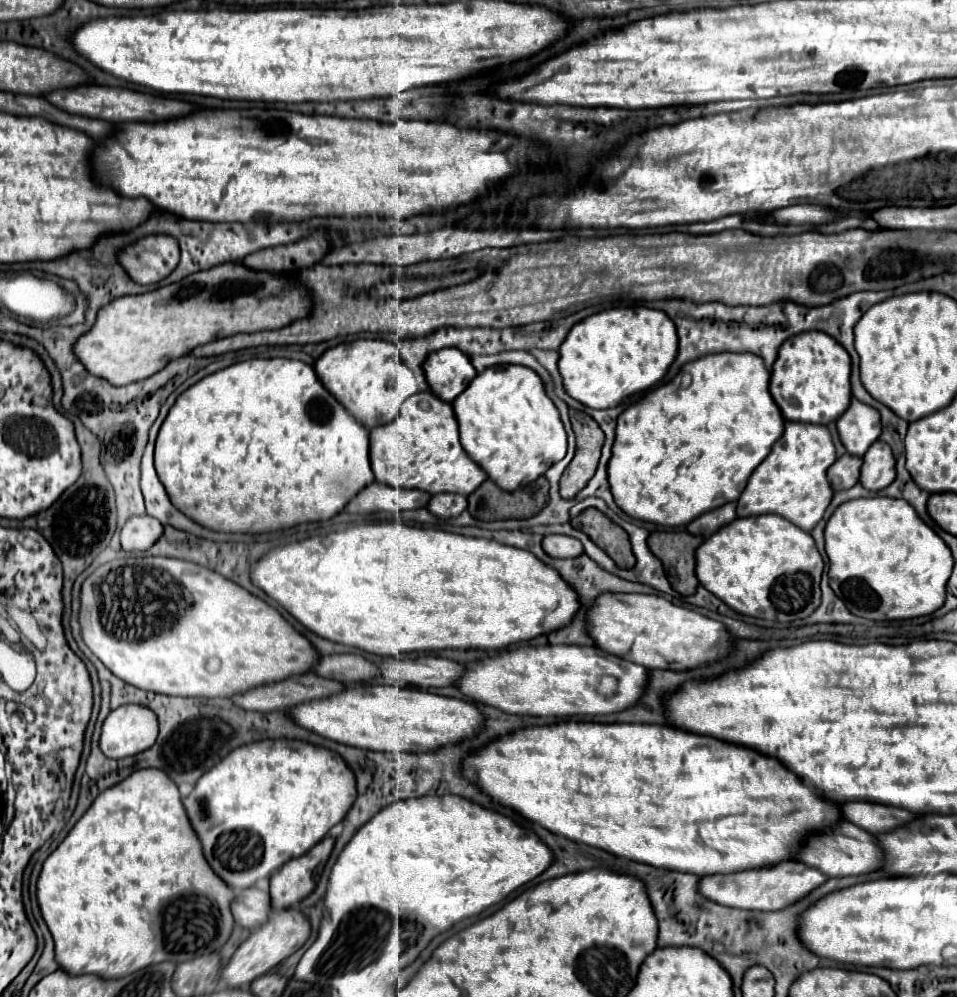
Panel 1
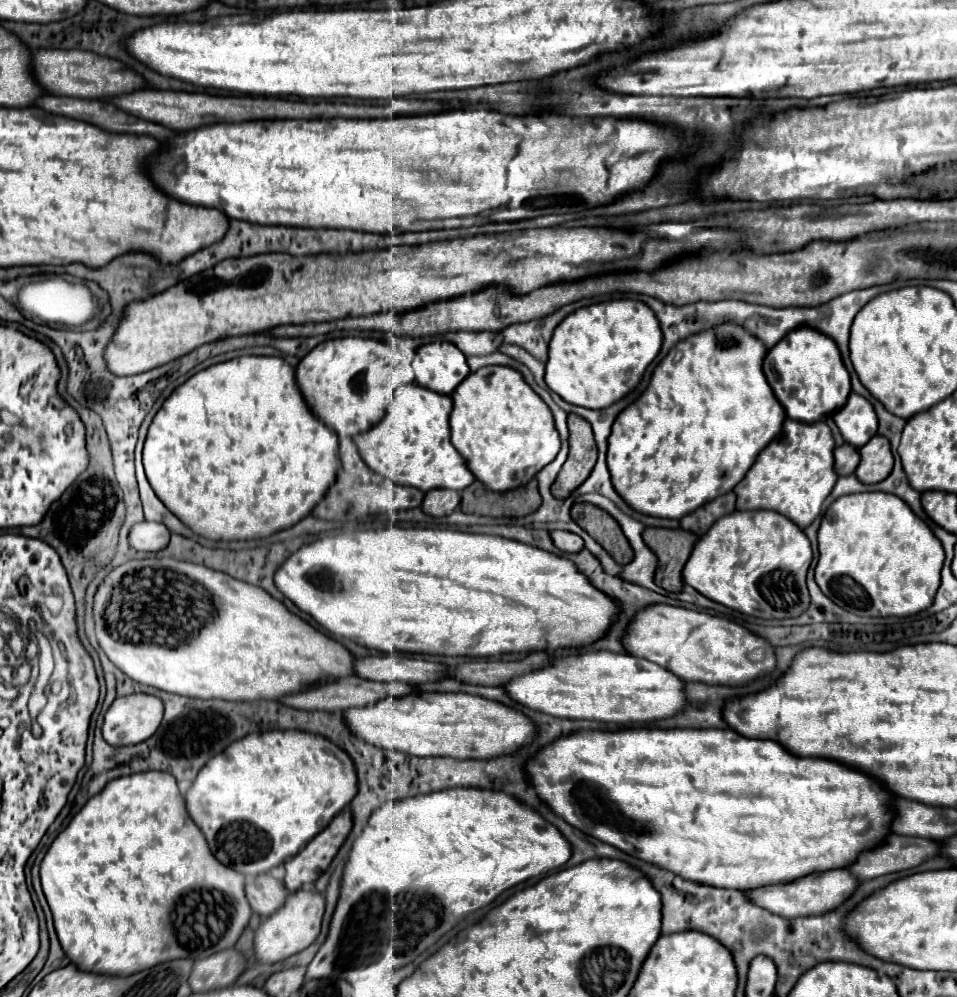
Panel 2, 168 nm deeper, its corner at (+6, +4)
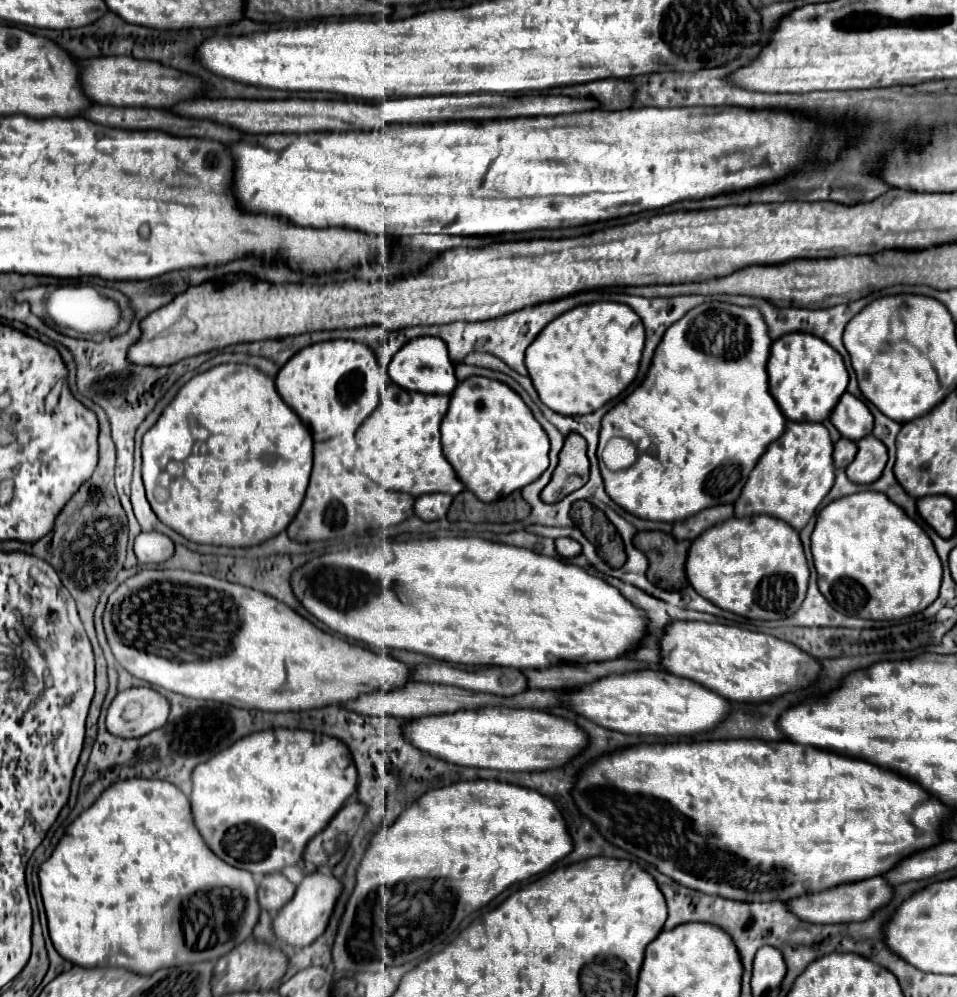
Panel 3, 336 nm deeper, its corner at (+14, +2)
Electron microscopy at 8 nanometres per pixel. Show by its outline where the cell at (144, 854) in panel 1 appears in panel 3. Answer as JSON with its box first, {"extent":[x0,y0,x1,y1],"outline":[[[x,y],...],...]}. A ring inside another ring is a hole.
{"extent":[38,778,260,974],"outline":[[[132,778],[132,780],[118,782],[116,786],[110,786],[108,790],[104,790],[102,796],[66,828],[66,834],[58,842],[52,856],[40,866],[38,876],[40,876],[40,890],[42,890],[42,900],[44,900],[46,916],[48,916],[50,940],[52,940],[56,952],[64,960],[68,960],[76,966],[84,966],[84,968],[118,966],[118,968],[132,970],[134,974],[152,974],[160,968],[168,968],[168,966],[182,966],[182,964],[204,962],[204,960],[214,962],[220,956],[228,954],[238,944],[242,944],[246,938],[250,938],[252,930],[258,922],[258,916],[260,916],[254,876],[248,874],[246,870],[228,866],[224,860],[216,858],[216,854],[212,854],[212,850],[208,850],[206,842],[202,840],[200,832],[194,826],[190,798],[180,788],[176,788],[174,784],[164,782],[164,780]]]}

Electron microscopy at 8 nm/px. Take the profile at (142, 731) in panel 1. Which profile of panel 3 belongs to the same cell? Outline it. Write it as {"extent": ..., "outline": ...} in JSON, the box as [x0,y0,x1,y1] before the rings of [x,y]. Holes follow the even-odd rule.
{"extent":[106,688,170,738],"outline":[[[130,688],[118,692],[112,700],[106,716],[108,732],[122,736],[122,738],[140,738],[156,728],[162,728],[170,714],[170,702],[160,692],[152,688]],[[128,704],[140,704],[142,714],[134,720],[126,720],[124,712]]]}

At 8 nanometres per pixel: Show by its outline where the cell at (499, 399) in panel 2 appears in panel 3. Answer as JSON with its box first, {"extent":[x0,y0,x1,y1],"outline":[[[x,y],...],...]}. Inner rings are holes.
{"extent":[440,376,548,502],"outline":[[[472,376],[460,382],[452,392],[450,410],[442,420],[440,431],[444,458],[454,468],[458,480],[482,502],[494,502],[514,490],[532,484],[548,468],[548,436],[544,434],[542,426],[534,420],[530,408],[522,402],[522,398],[502,382],[488,380],[482,376]]]}

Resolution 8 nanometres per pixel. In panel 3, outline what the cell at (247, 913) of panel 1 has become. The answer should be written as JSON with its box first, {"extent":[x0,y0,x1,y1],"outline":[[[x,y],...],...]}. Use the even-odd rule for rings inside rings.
{"extent":[258,874,296,912],"outline":[[[284,874],[262,876],[258,884],[258,902],[262,910],[278,912],[296,892],[296,886]]]}

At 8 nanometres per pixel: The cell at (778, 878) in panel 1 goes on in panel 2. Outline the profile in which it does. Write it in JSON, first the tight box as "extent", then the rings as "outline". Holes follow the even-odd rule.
{"extent":[744,868,858,918],"outline":[[[838,868],[838,870],[808,874],[808,876],[796,878],[786,884],[768,884],[764,888],[752,888],[752,890],[744,890],[744,892],[746,892],[746,898],[752,900],[752,904],[756,904],[772,914],[778,914],[784,918],[800,918],[800,916],[822,914],[826,910],[840,906],[854,892],[856,884],[858,884],[858,880],[848,870]]]}

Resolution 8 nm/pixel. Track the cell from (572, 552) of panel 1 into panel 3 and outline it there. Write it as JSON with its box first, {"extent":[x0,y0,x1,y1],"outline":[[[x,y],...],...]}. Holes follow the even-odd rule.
{"extent":[556,538,582,558],"outline":[[[558,538],[556,540],[556,550],[562,558],[574,558],[582,552],[582,546],[572,538]]]}

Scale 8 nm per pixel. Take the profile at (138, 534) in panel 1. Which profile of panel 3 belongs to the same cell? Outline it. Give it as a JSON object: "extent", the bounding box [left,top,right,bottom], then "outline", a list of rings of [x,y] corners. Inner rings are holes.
{"extent":[134,532,174,564],"outline":[[[142,532],[134,542],[134,552],[142,564],[160,564],[174,556],[174,542],[160,532]]]}

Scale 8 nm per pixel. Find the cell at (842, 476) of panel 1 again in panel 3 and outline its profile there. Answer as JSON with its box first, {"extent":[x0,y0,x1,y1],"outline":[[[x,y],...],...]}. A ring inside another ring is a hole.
{"extent":[834,438,856,468],"outline":[[[840,438],[834,444],[834,466],[836,468],[846,468],[856,456],[856,442],[848,438]]]}

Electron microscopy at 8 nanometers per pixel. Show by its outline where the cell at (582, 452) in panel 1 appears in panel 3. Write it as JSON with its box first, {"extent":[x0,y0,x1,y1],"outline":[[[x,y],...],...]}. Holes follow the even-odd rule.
{"extent":[540,434,590,504],"outline":[[[570,434],[560,452],[560,462],[552,474],[552,480],[542,490],[540,498],[546,504],[560,502],[570,492],[588,482],[590,462],[586,456],[586,440],[580,434]]]}

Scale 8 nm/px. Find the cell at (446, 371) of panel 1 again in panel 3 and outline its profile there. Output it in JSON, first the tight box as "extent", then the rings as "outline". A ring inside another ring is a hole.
{"extent":[390,336,458,394],"outline":[[[420,336],[412,338],[402,350],[392,356],[390,362],[390,380],[404,390],[422,392],[422,394],[452,394],[458,380],[454,376],[454,362],[448,358],[448,348],[440,338]]]}

